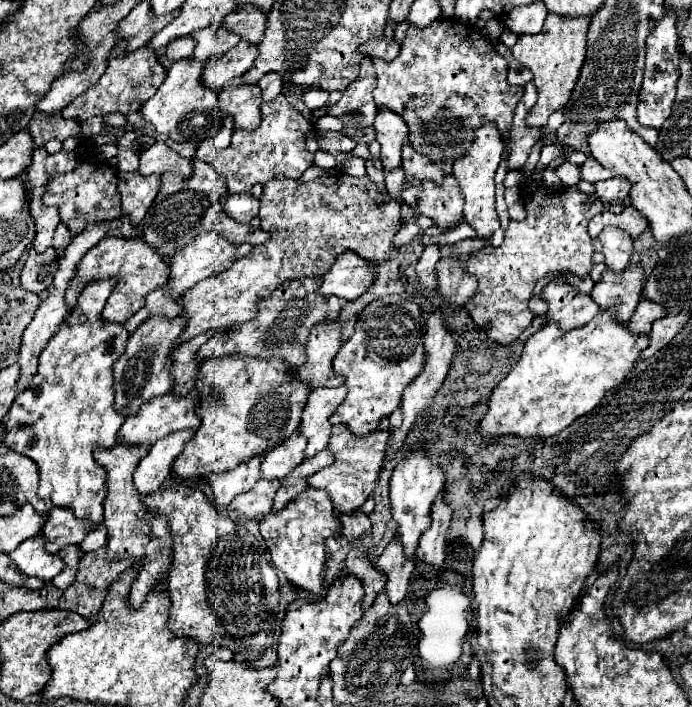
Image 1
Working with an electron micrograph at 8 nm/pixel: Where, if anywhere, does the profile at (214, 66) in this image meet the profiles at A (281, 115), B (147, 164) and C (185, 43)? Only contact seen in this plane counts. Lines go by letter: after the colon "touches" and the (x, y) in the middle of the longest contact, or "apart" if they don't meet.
A: apart
B: apart
C: apart

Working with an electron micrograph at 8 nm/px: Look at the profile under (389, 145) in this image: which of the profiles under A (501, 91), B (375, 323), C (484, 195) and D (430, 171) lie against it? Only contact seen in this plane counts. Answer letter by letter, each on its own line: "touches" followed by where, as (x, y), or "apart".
A: touches (400, 117)
B: apart
C: apart
D: touches (401, 151)

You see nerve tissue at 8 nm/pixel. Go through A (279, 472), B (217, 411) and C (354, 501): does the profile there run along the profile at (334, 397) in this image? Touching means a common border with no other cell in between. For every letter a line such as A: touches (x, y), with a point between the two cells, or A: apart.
A: touches (306, 442)
B: touches (303, 411)
C: touches (329, 437)

